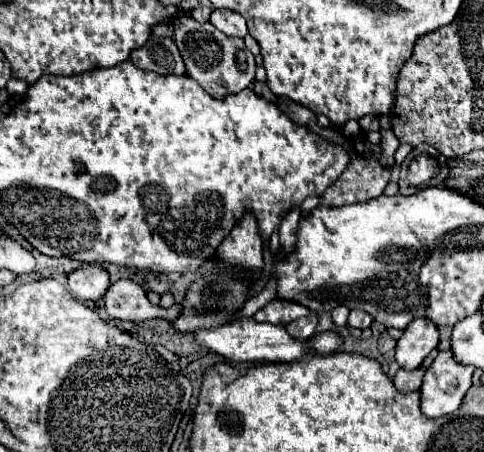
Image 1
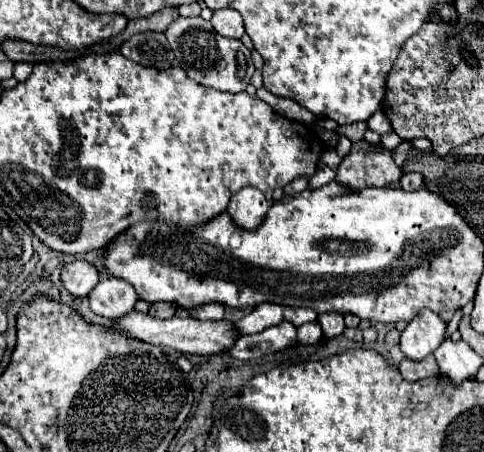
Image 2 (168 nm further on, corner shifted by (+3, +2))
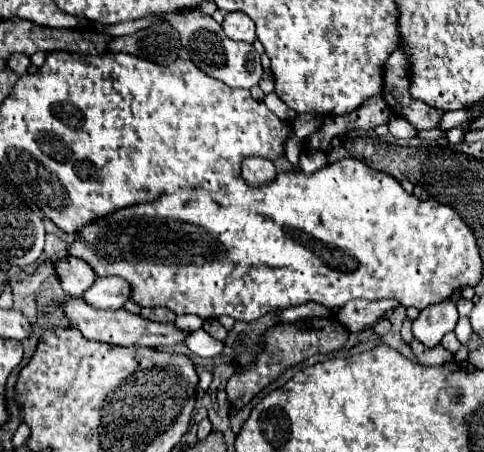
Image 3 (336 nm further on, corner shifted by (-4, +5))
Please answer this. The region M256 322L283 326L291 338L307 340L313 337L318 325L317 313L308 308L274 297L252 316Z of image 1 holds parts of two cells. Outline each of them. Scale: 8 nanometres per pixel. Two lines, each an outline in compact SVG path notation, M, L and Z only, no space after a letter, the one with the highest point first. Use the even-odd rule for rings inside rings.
M274 297L268 304L261 306L252 318L256 322L285 327L290 322L306 317L310 313L311 311L308 308L296 304L296 302L287 302L287 300Z
M311 312L306 317L298 318L298 320L290 322L285 328L291 338L295 338L296 340L307 340L313 337L317 325L317 313Z

